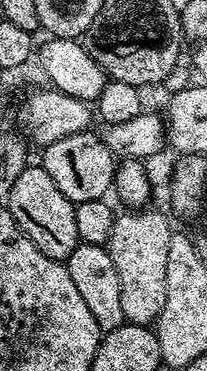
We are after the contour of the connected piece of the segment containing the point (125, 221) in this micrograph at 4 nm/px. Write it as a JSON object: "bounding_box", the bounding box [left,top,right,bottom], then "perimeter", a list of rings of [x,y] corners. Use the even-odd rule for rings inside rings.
{"bounding_box":[105,208,173,326],"perimeter":[[[131,208],[114,219],[111,235],[105,245],[113,264],[117,264],[117,280],[121,280],[121,312],[133,326],[151,326],[165,308],[167,257],[173,227],[159,210]]]}

